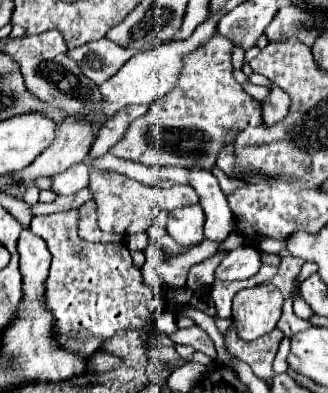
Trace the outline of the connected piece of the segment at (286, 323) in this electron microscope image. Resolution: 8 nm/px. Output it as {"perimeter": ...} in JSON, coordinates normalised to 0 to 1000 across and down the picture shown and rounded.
{"perimeter":[[[887,746],[866,768],[863,802],[857,802],[857,812],[851,812],[851,827],[845,827],[845,832],[851,832],[851,842],[857,842],[869,858],[887,858],[887,852],[899,852],[899,847],[930,842],[948,832],[942,814],[899,807],[899,796],[893,796],[893,746]]]}

